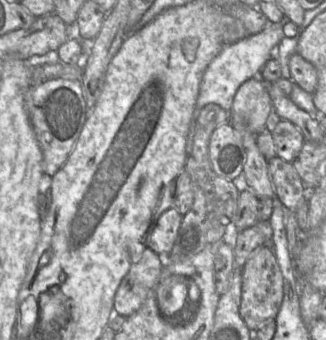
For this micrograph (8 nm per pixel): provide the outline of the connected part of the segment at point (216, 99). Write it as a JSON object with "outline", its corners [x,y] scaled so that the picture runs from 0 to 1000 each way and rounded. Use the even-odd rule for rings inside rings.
{"outline":[[[874,47],[862,65],[819,65],[798,94],[693,132],[653,171],[623,215],[601,300],[604,321],[656,303],[706,329],[718,282],[739,247],[794,221],[813,182],[834,171],[834,150],[874,109],[868,76],[880,62],[887,56]]]}

